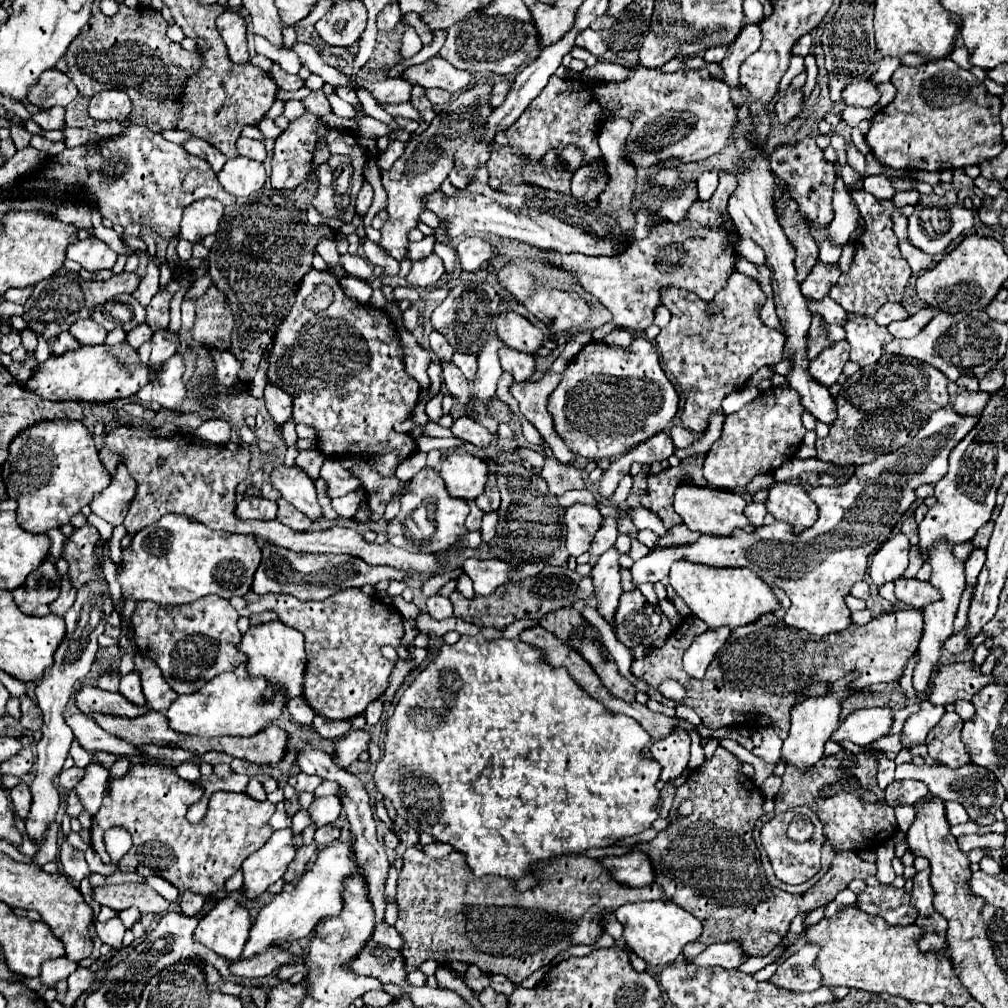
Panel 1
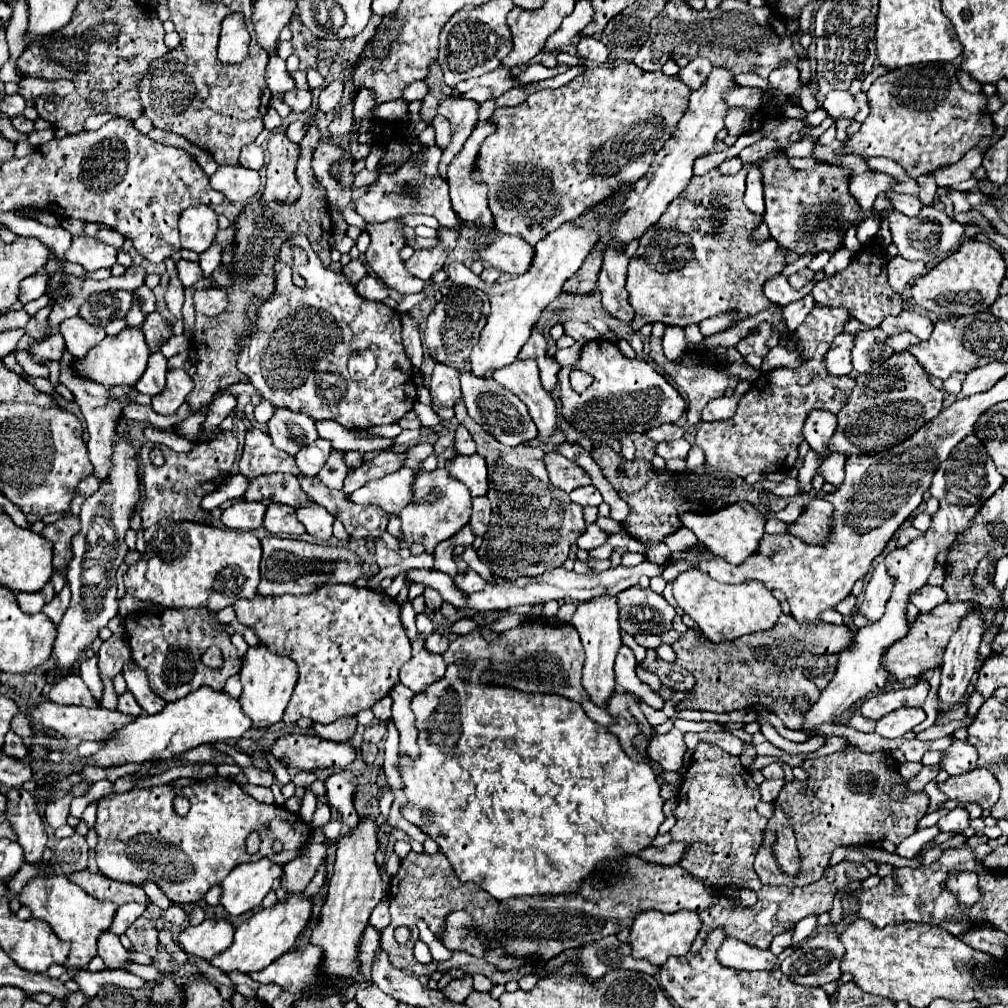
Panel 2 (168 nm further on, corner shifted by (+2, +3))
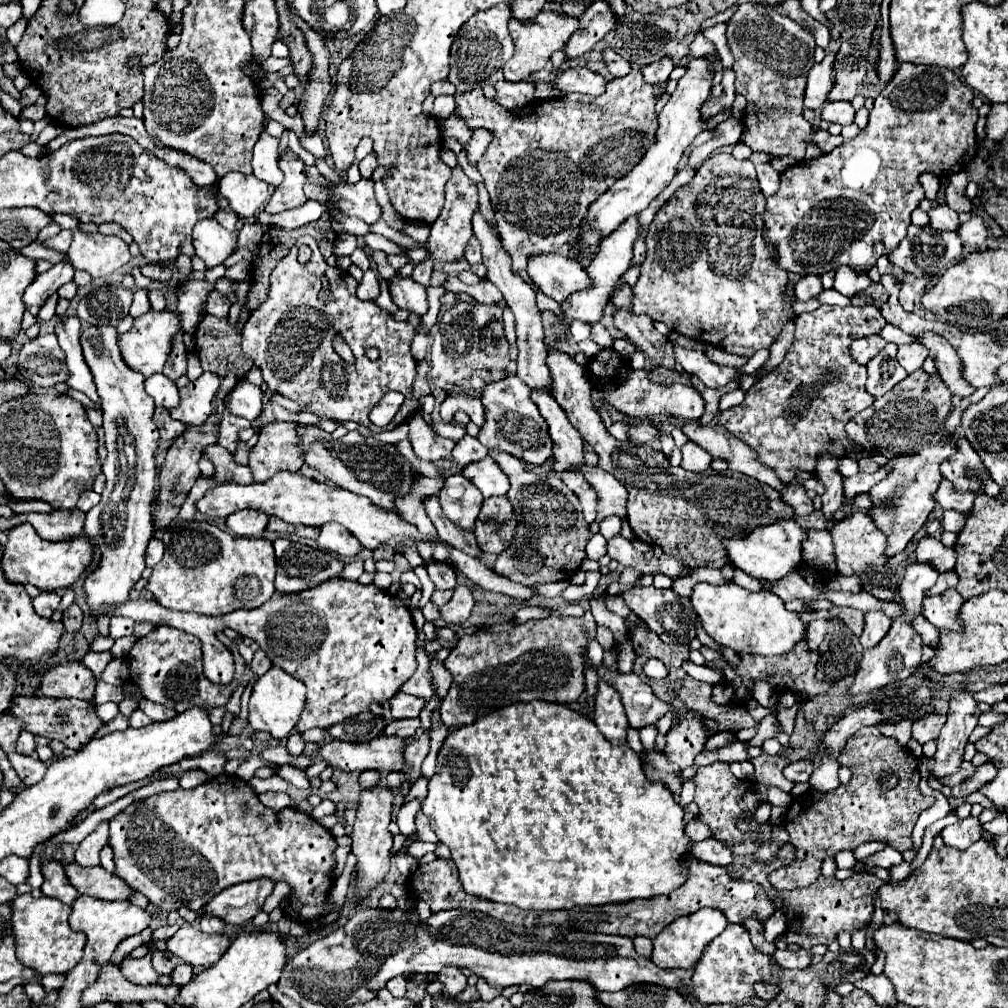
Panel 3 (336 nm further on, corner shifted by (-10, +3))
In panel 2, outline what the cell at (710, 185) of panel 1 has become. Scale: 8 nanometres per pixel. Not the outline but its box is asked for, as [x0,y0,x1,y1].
[718,157,744,175]

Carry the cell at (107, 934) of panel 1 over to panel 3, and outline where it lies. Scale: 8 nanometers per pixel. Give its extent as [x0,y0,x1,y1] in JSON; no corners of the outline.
[120,955,158,985]

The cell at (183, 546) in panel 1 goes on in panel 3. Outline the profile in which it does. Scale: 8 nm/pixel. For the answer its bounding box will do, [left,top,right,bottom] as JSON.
[146,521,276,615]

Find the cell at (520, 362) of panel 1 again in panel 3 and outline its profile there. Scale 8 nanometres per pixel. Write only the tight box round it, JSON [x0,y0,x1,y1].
[532,391,584,473]

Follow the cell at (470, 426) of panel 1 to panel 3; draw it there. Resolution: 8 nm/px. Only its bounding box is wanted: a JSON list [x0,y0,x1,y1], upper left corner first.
[452,435,488,467]

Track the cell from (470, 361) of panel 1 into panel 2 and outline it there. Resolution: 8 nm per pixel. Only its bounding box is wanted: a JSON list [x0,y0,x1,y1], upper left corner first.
[460,371,538,447]

